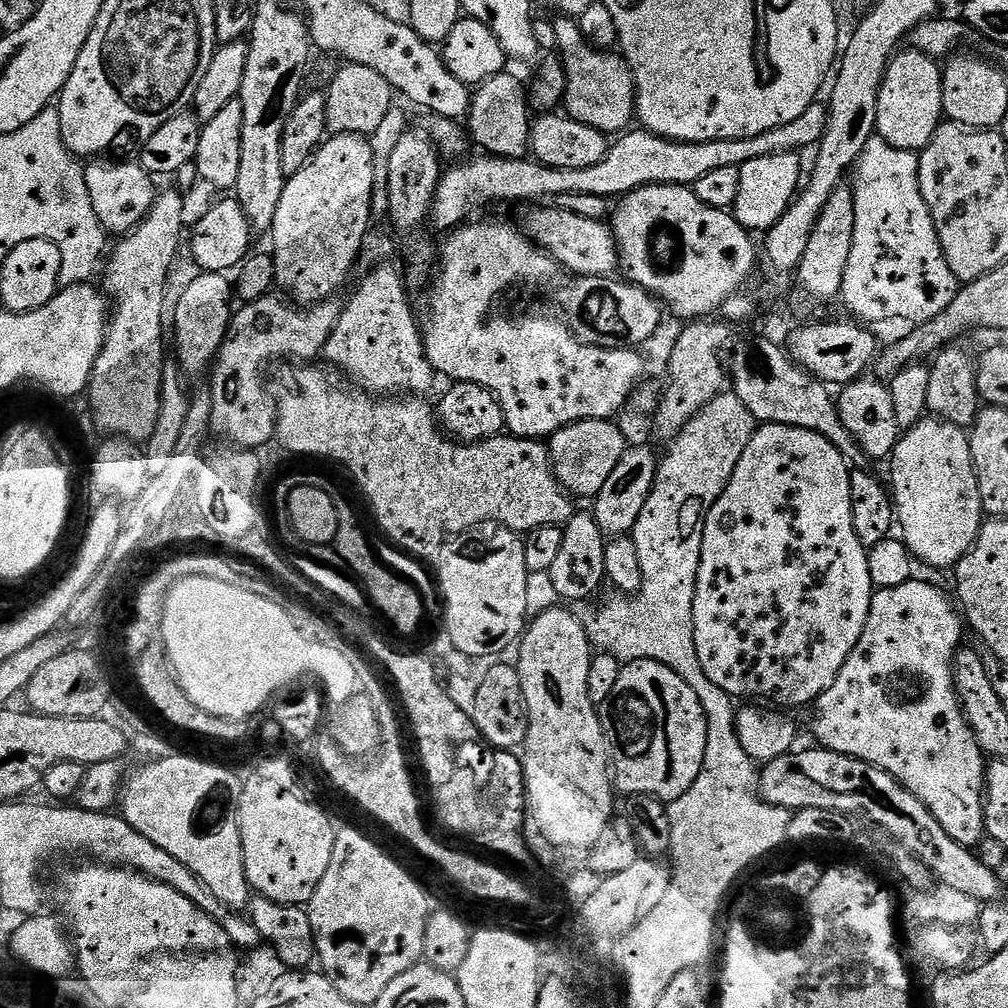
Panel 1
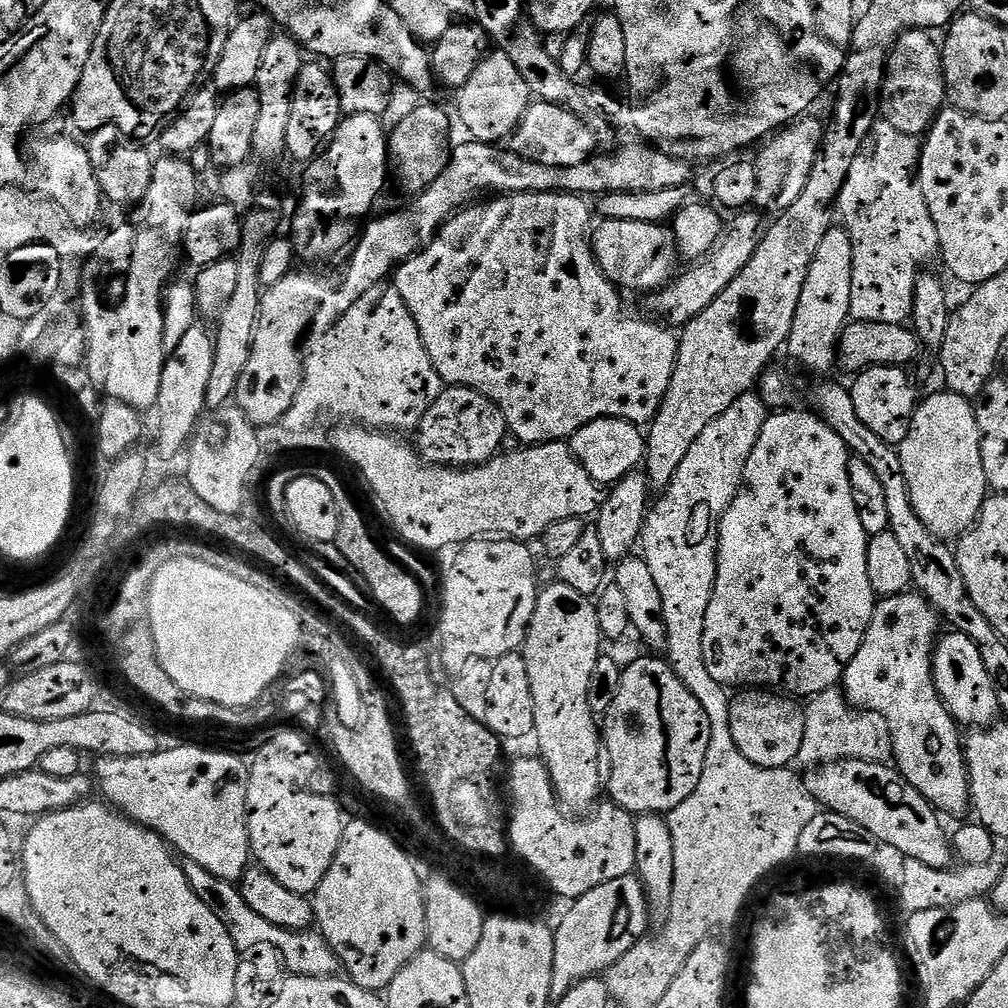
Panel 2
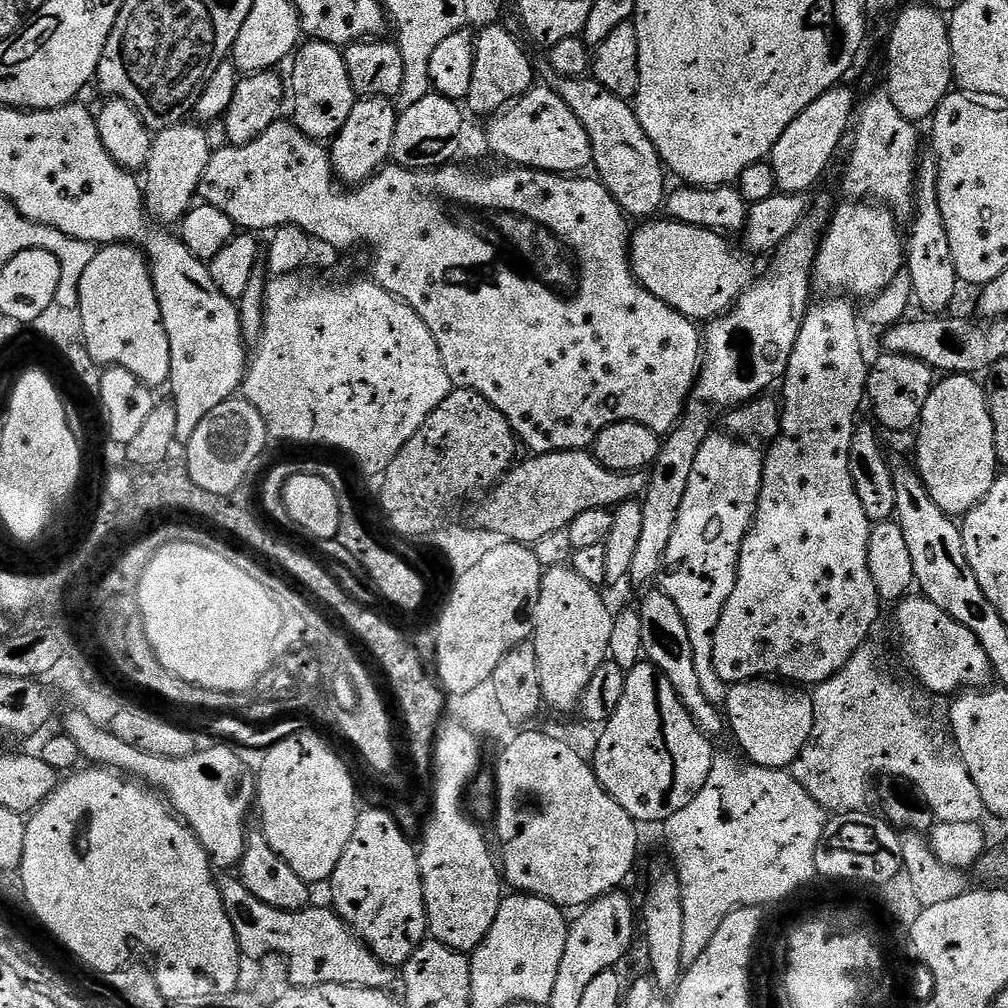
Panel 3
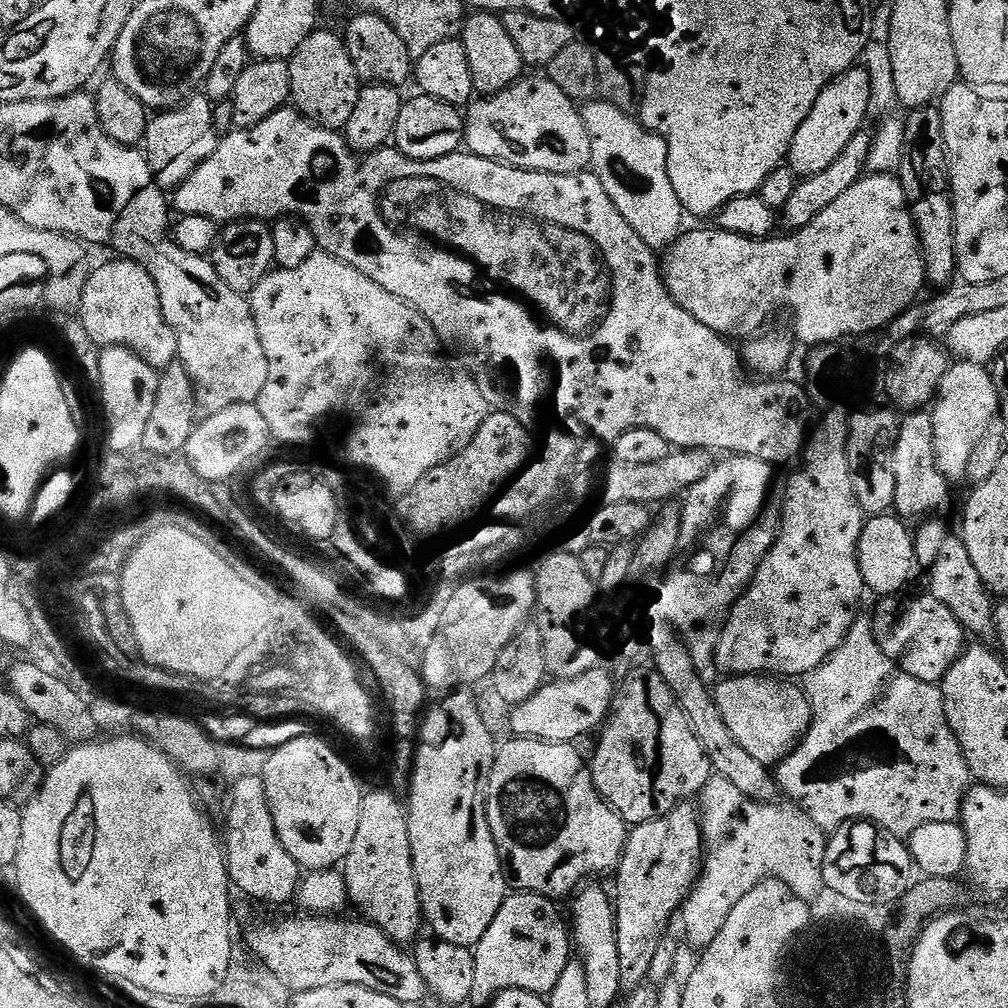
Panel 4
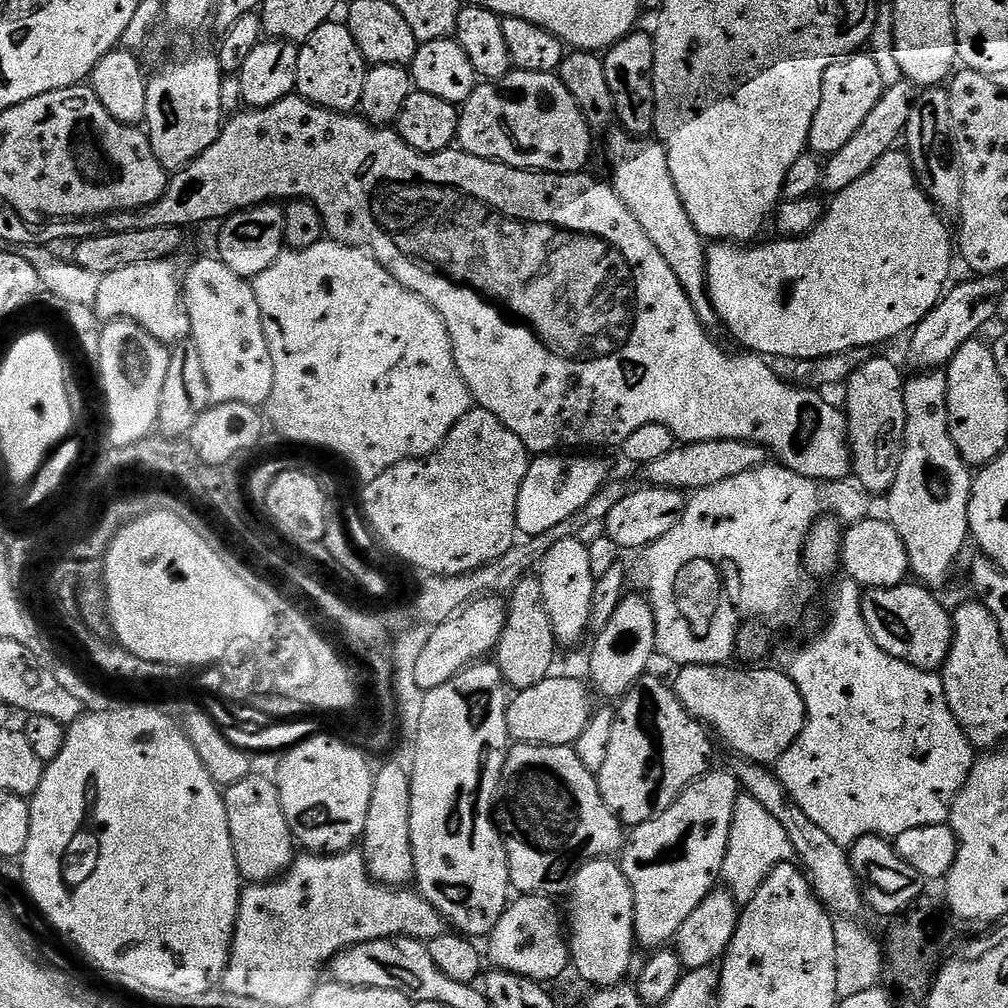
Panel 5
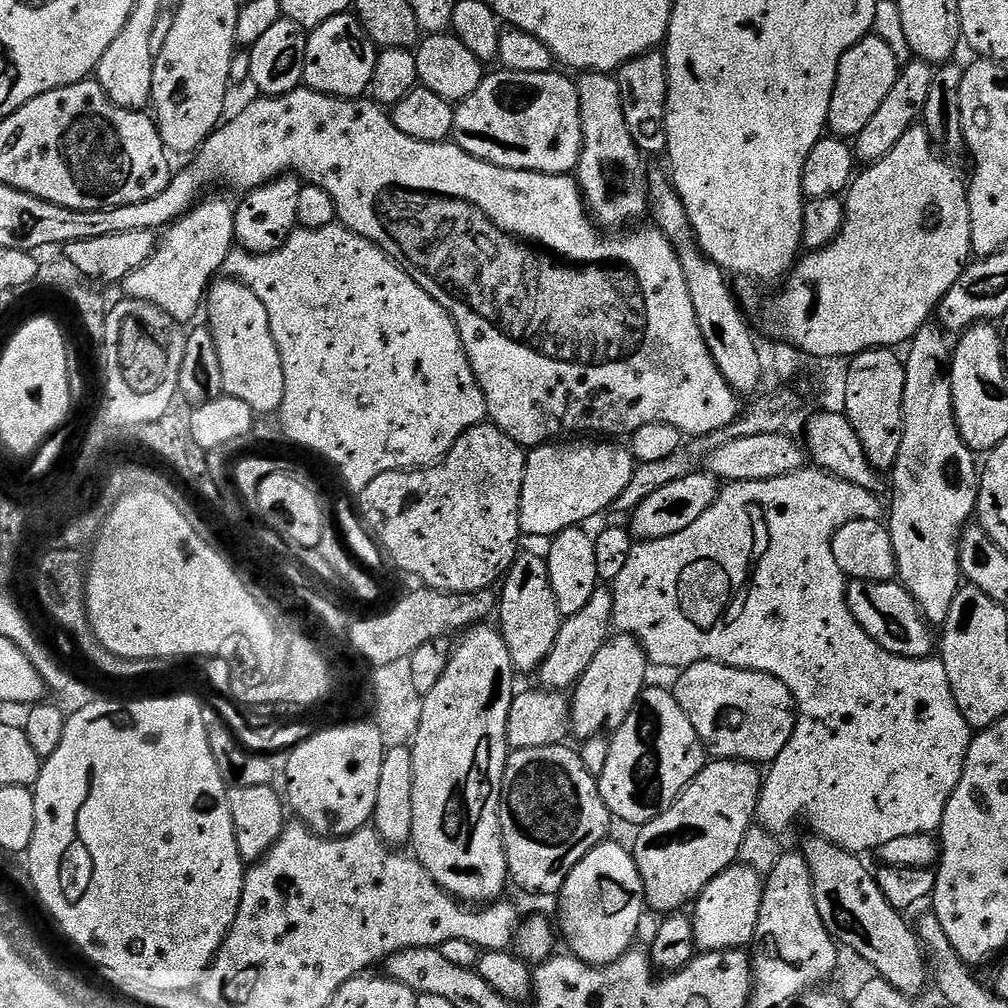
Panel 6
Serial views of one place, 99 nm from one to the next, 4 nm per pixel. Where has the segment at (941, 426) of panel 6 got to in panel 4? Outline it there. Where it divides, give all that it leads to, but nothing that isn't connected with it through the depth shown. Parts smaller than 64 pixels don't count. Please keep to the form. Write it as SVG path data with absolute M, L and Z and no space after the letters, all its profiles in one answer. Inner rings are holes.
M912 410L901 419L900 433L894 450L894 478L896 479L894 512L905 521L913 522L912 520L916 519L919 521L933 514L940 514L940 511L947 506L950 482L936 464L931 411Z

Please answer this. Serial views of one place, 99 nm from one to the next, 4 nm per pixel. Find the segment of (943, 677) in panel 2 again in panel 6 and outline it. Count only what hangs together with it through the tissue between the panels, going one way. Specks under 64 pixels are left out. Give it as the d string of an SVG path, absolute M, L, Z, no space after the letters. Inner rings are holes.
M853 580L848 585L848 605L858 626L862 626L862 630L866 630L866 634L870 634L870 638L874 638L878 646L890 650L890 654L898 654L902 658L914 658L915 660L923 660L933 655L933 625L924 619L923 614L920 613L920 607L916 605L916 600L904 589L903 584L891 580L881 584L873 580Z

